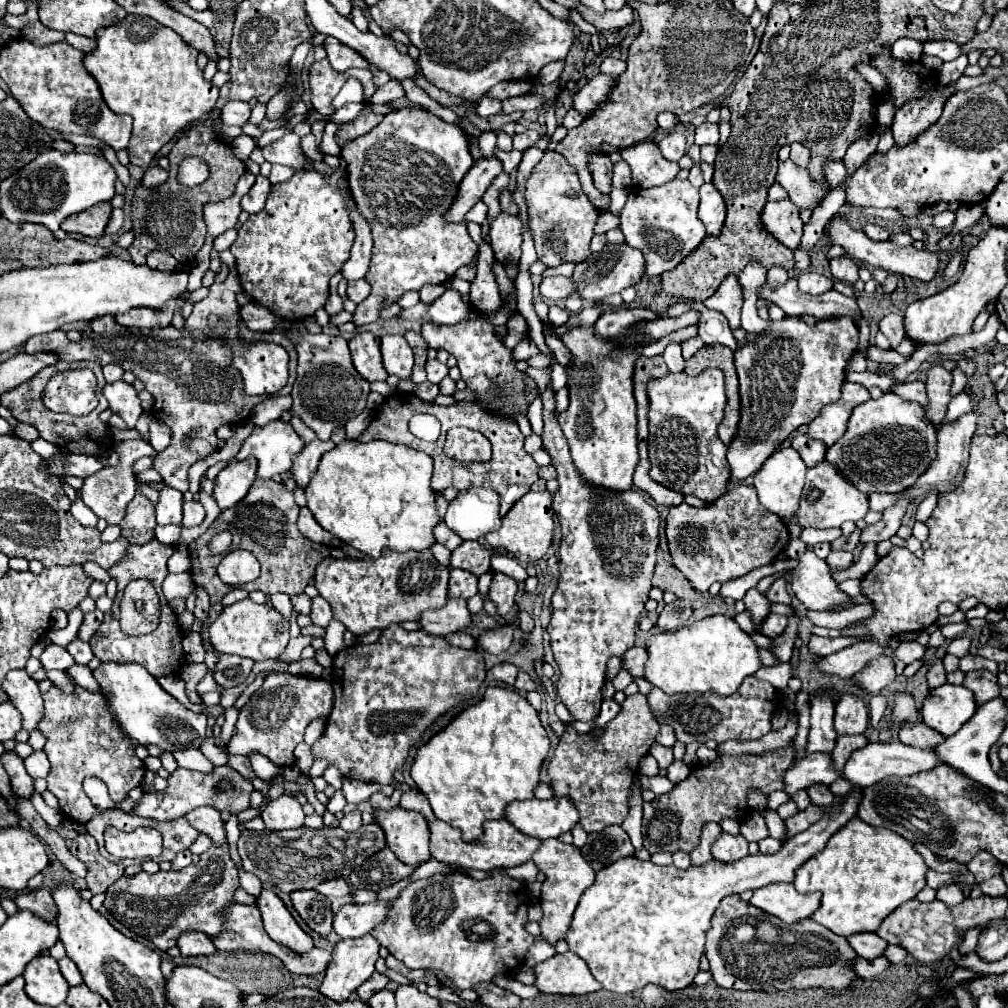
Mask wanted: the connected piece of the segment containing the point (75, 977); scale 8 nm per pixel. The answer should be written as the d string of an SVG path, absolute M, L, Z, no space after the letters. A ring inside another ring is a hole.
M64 957L64 959L60 959L58 961L60 963L60 971L62 971L62 975L64 975L64 979L74 987L74 985L80 985L82 983L82 975L78 973L78 967L68 959L68 957Z

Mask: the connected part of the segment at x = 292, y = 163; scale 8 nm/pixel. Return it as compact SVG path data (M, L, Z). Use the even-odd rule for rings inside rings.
M288 133L270 145L262 147L262 155L268 163L278 163L292 167L294 171L316 171L324 177L330 177L330 173L336 173L340 167L328 167L324 161L312 161L308 159L300 149L300 137L296 133Z

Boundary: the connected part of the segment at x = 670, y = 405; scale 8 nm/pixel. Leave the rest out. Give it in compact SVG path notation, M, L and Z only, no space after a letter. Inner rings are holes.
M706 369L696 377L668 373L660 379L650 379L648 399L650 477L676 493L694 495L706 503L722 497L728 491L730 479L726 465L728 447L718 439L716 431L726 407L724 373L720 369Z

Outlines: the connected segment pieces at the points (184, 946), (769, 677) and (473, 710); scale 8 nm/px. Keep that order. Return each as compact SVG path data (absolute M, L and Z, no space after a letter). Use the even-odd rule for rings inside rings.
M188 931L182 933L182 937L178 937L176 947L180 949L182 957L192 957L192 955L208 955L208 953L216 953L212 941L200 933L200 931Z
M778 663L778 665L772 665L772 667L760 667L754 673L754 677L768 681L776 689L782 689L782 687L788 685L788 681L792 677L792 667L788 663Z
M488 687L484 697L460 711L442 731L428 739L416 753L410 767L410 777L416 787L428 797L432 811L438 819L460 829L464 841L474 841L482 837L482 823L488 819L504 819L504 809L510 801L534 797L534 787L538 785L540 765L548 755L550 739L542 727L538 713L528 703L528 699L510 687Z

